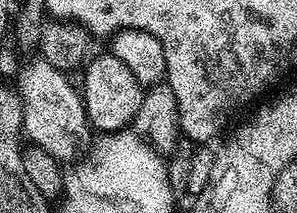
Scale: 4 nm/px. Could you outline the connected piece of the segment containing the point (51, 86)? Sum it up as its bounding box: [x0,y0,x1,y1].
[16,56,91,162]

